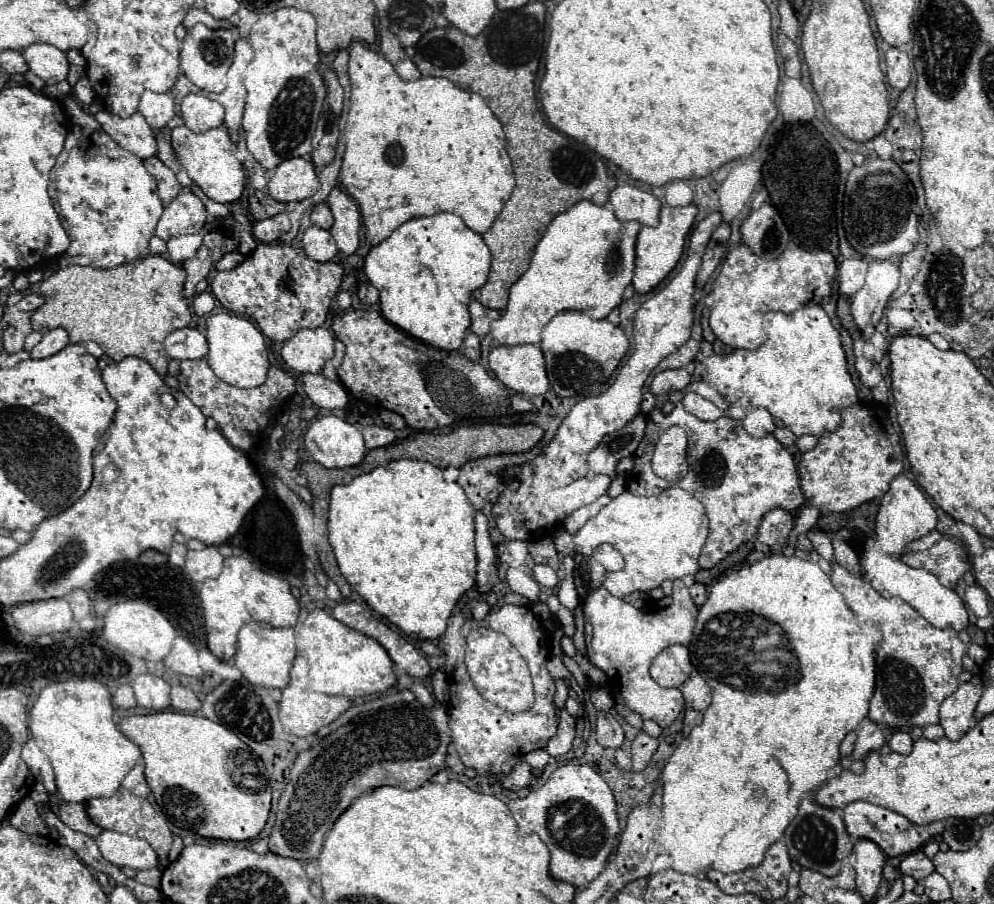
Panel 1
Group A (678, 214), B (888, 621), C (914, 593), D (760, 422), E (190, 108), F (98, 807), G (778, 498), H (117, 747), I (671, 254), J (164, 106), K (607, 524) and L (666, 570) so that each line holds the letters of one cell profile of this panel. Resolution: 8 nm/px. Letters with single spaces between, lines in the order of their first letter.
A I
B
C
D
E
F
G
H
J
K L

